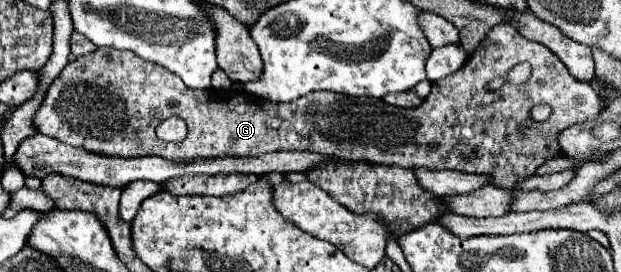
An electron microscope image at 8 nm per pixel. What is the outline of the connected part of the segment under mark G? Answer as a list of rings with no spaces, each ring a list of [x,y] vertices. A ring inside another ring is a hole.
[[[496,25],[496,29],[492,29],[492,33],[488,33],[488,37],[484,39],[484,45],[480,45],[480,49],[466,61],[466,65],[456,71],[454,75],[446,77],[446,79],[440,79],[436,83],[432,83],[432,91],[430,95],[414,109],[400,109],[400,107],[392,107],[388,103],[384,103],[382,99],[374,99],[374,97],[348,97],[348,95],[338,95],[338,93],[332,93],[332,91],[312,91],[296,101],[288,101],[288,103],[272,103],[272,101],[264,101],[260,97],[254,97],[254,95],[248,95],[246,91],[224,91],[224,89],[206,89],[206,91],[198,91],[198,89],[190,89],[184,85],[184,81],[170,73],[168,69],[164,69],[162,65],[156,65],[156,63],[150,63],[150,61],[144,61],[142,57],[134,55],[132,51],[116,51],[112,47],[100,47],[96,49],[94,53],[88,53],[88,55],[82,55],[82,57],[76,57],[72,63],[68,63],[64,67],[64,71],[54,79],[54,83],[50,85],[48,89],[48,95],[42,103],[42,107],[38,109],[36,117],[34,117],[34,125],[40,133],[48,135],[48,137],[56,137],[58,141],[64,141],[72,147],[84,147],[88,151],[94,151],[94,153],[108,153],[108,155],[114,155],[114,157],[144,157],[144,155],[158,155],[158,157],[168,157],[170,161],[196,161],[200,157],[220,157],[220,155],[238,155],[238,157],[244,157],[244,155],[262,155],[262,153],[270,153],[270,151],[310,151],[310,153],[320,153],[320,155],[334,155],[338,159],[348,159],[348,161],[370,161],[370,163],[382,163],[382,165],[400,165],[400,167],[408,167],[408,169],[414,169],[414,167],[426,167],[426,169],[456,169],[456,171],[464,171],[464,173],[476,173],[476,175],[488,175],[490,177],[490,183],[494,187],[500,187],[500,189],[508,189],[508,191],[514,191],[518,187],[518,183],[524,181],[524,177],[532,177],[532,173],[540,167],[540,163],[556,157],[560,153],[560,145],[558,145],[558,131],[560,129],[566,129],[568,125],[572,123],[578,123],[578,121],[586,121],[586,119],[596,119],[600,115],[600,111],[604,109],[600,97],[596,95],[596,91],[588,85],[588,83],[582,83],[582,81],[576,81],[568,69],[564,69],[564,63],[548,49],[544,47],[542,43],[536,43],[536,41],[528,41],[526,37],[522,37],[516,29],[512,29],[512,25]],[[522,61],[528,61],[532,65],[532,77],[528,83],[524,85],[506,85],[500,89],[500,91],[488,91],[488,83],[496,77],[506,77],[508,69],[512,69],[514,65],[522,63]],[[532,105],[550,105],[552,107],[552,115],[542,121],[542,123],[536,123],[530,117],[530,109]],[[172,115],[178,115],[182,117],[186,123],[188,123],[188,129],[190,129],[190,137],[186,137],[184,141],[180,143],[166,143],[166,141],[160,141],[156,137],[156,127],[172,117]]]

